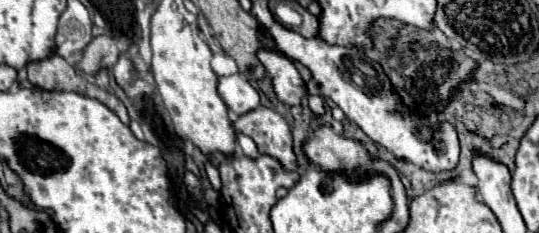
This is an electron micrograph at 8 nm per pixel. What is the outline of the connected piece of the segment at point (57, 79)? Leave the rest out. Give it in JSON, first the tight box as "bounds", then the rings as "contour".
{"bounds":[28,54,130,126],"contour":[[[58,54],[28,64],[28,80],[32,86],[42,90],[60,90],[60,92],[76,92],[80,96],[88,96],[94,100],[100,100],[104,106],[108,106],[118,118],[128,126],[130,116],[126,112],[126,106],[108,90],[94,86],[88,78],[80,76],[64,58]]]}

